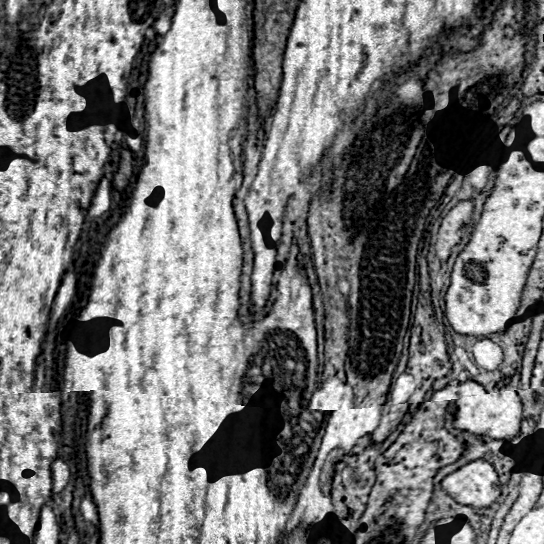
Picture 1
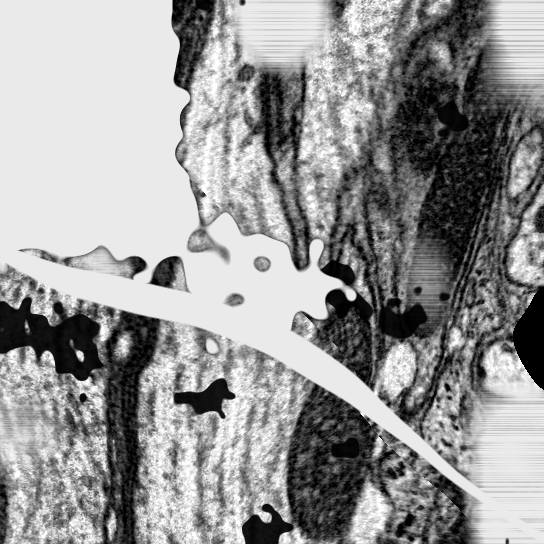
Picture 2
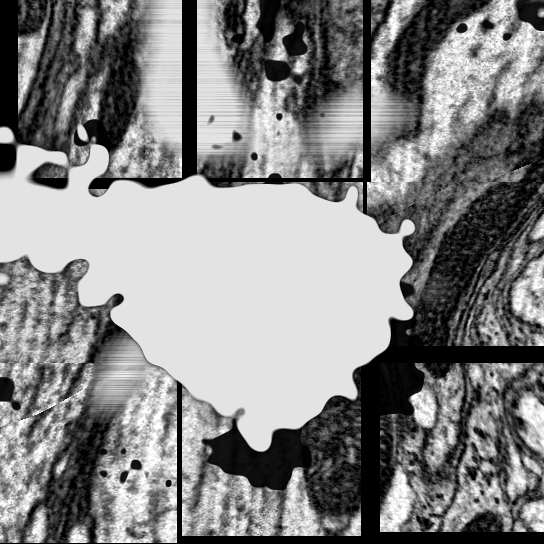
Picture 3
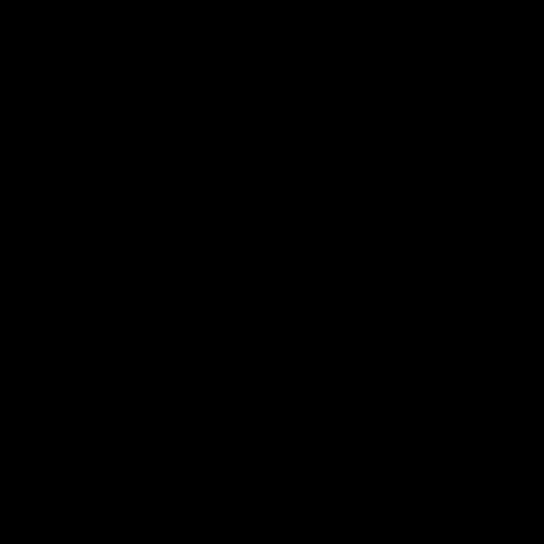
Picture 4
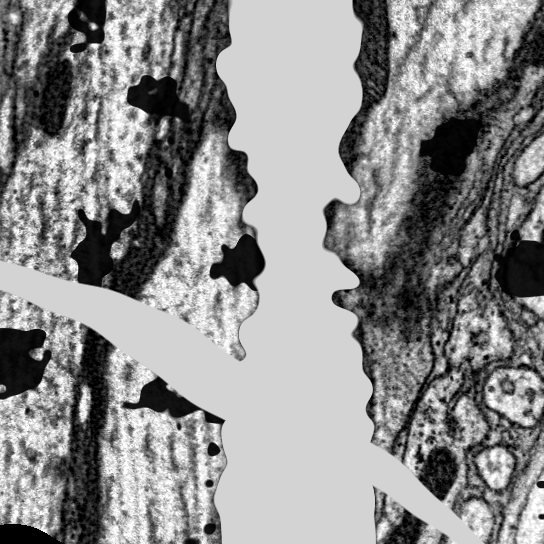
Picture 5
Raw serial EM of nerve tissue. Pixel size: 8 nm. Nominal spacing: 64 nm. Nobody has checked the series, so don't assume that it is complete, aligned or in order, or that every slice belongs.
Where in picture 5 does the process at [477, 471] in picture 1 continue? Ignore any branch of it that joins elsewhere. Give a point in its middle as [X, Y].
[495, 466]

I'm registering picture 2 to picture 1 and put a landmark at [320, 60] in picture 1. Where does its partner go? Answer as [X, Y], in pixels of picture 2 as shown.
[334, 25]

